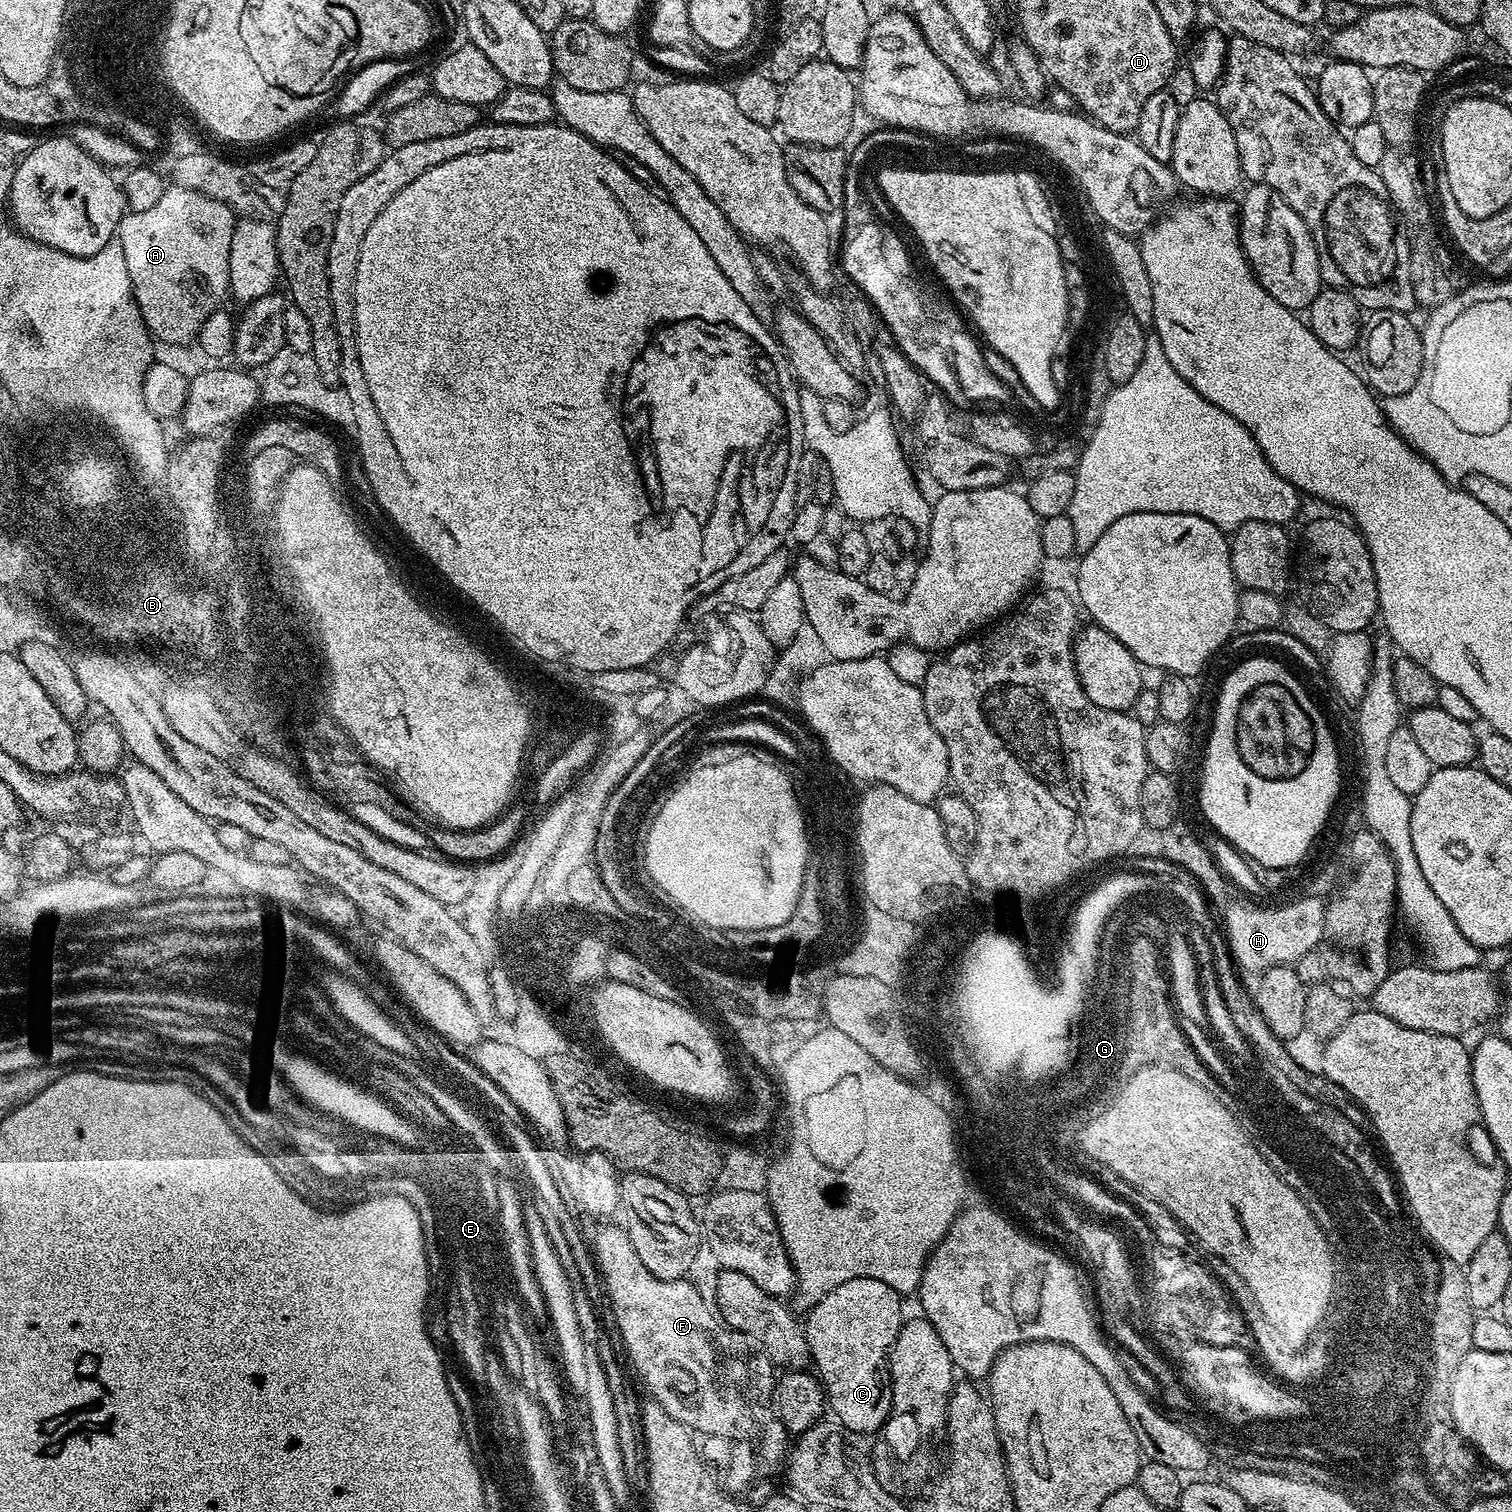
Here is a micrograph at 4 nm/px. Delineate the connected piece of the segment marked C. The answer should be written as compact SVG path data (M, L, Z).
M850 1278L850 1282L842 1282L842 1286L830 1290L830 1294L826 1294L813 1308L807 1309L808 1321L804 1320L802 1327L811 1363L816 1366L815 1375L823 1385L826 1404L831 1415L836 1423L849 1433L879 1433L888 1421L888 1412L892 1409L888 1355L892 1353L900 1326L906 1319L900 1300L901 1293L895 1292L889 1284L878 1278Z

